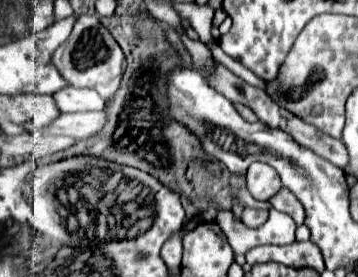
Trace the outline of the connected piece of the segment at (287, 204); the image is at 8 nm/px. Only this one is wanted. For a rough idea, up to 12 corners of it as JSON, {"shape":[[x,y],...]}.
{"shape":[[286,187],[268,199],[272,209],[304,223],[304,207]]}

